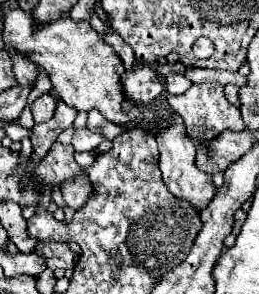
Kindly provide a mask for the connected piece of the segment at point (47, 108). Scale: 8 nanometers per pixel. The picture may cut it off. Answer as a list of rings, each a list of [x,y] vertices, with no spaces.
[[[42,94],[34,104],[32,104],[32,116],[34,120],[40,122],[48,122],[54,116],[54,108],[56,108],[56,100],[50,94]]]

